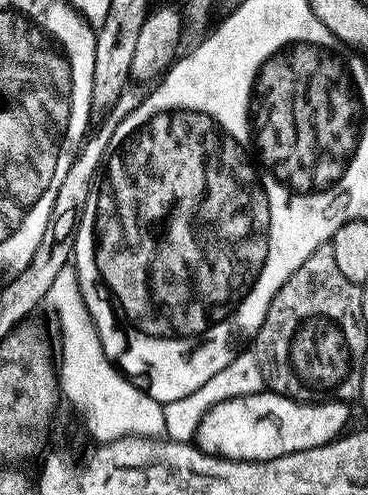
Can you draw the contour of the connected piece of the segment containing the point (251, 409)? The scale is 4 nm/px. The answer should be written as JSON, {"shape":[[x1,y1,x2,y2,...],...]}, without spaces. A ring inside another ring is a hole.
{"shape":[[266,389,257,395,235,397,211,408,197,426,196,446,208,455,220,455,222,459,243,459,247,462,265,462,269,458,283,457,284,454,298,453,303,449,315,449,338,438,349,423,350,404,345,401,322,401,299,403,285,395,275,395]]}

